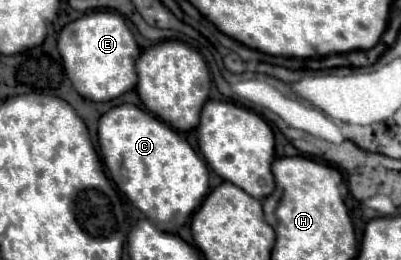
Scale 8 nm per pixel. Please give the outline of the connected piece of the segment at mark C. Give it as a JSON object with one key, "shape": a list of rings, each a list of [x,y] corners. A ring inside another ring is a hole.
{"shape":[[[135,104],[115,106],[101,116],[99,146],[105,168],[109,170],[117,188],[125,192],[127,198],[133,202],[133,206],[137,206],[149,220],[155,220],[159,226],[167,230],[179,230],[185,222],[189,222],[189,218],[195,214],[195,210],[201,206],[203,198],[209,192],[207,164],[197,156],[191,144],[183,136],[179,136],[173,128],[155,118],[151,112],[145,112]]]}

